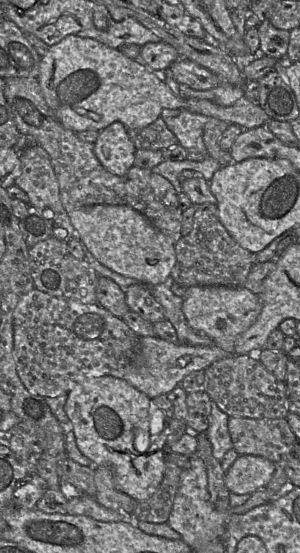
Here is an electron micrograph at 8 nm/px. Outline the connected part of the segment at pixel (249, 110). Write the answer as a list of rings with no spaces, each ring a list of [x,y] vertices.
[[[68,35],[49,46],[40,60],[38,81],[55,117],[75,133],[88,129],[101,131],[114,122],[123,123],[127,129],[143,128],[156,121],[164,109],[184,108],[245,129],[262,127],[272,119],[258,104],[246,100],[225,107],[209,100],[183,98],[174,93],[179,84],[170,82],[166,72],[151,70],[141,60],[131,59],[119,49],[77,35]]]

